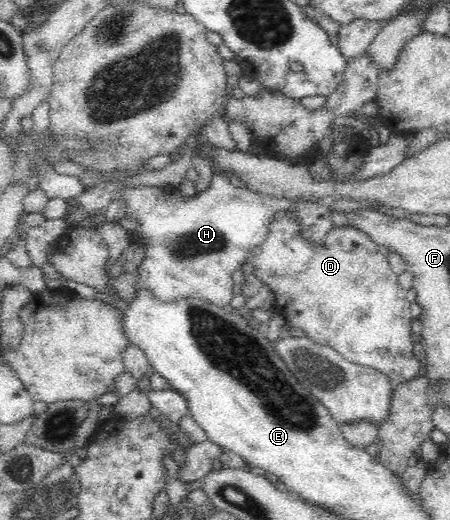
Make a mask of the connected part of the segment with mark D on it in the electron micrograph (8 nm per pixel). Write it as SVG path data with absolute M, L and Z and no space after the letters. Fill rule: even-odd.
M294 210L288 213L279 212L274 215L274 219L270 223L268 237L249 253L248 262L252 264L252 268L255 268L254 273L257 279L261 279L261 281L263 281L264 284L267 284L275 294L276 303L274 310L279 311L287 318L287 328L299 328L305 332L305 336L311 339L311 341L318 343L319 345L328 345L329 347L332 347L347 361L375 368L378 372L385 373L386 376L389 376L389 380L391 380L394 385L405 383L405 381L409 381L419 376L423 357L416 356L415 353L413 353L413 344L416 339L411 328L411 322L414 319L411 319L410 303L406 300L407 290L403 289L397 281L399 275L391 270L386 252L365 233L362 233L357 228L351 228L350 226L334 227L334 229L330 230L324 243L321 246L317 246L317 244L313 244L311 241L304 239L303 230L300 228L300 221Z

